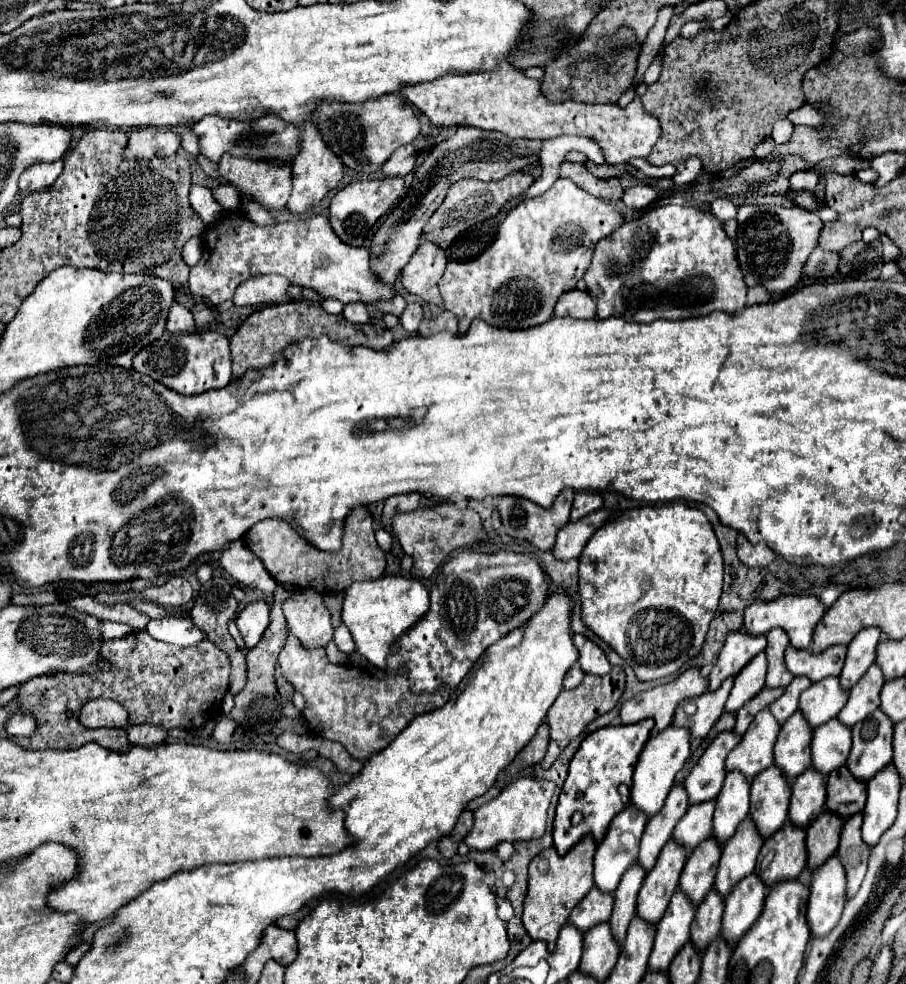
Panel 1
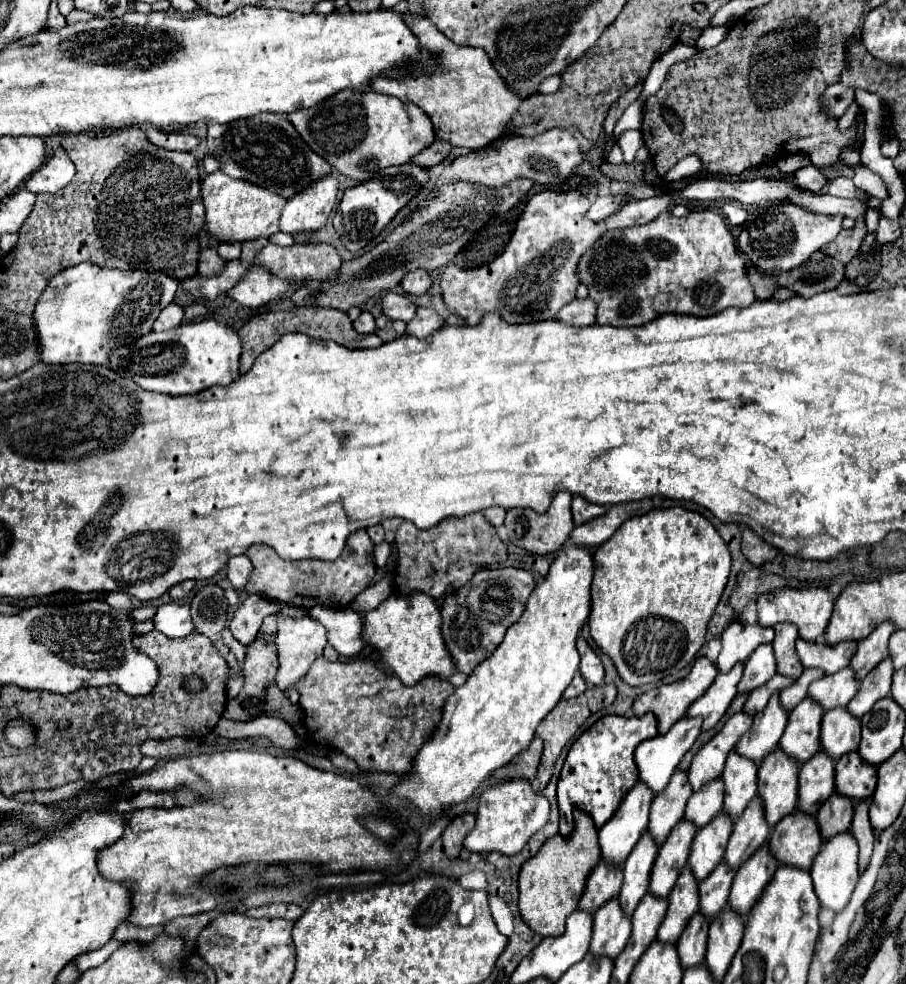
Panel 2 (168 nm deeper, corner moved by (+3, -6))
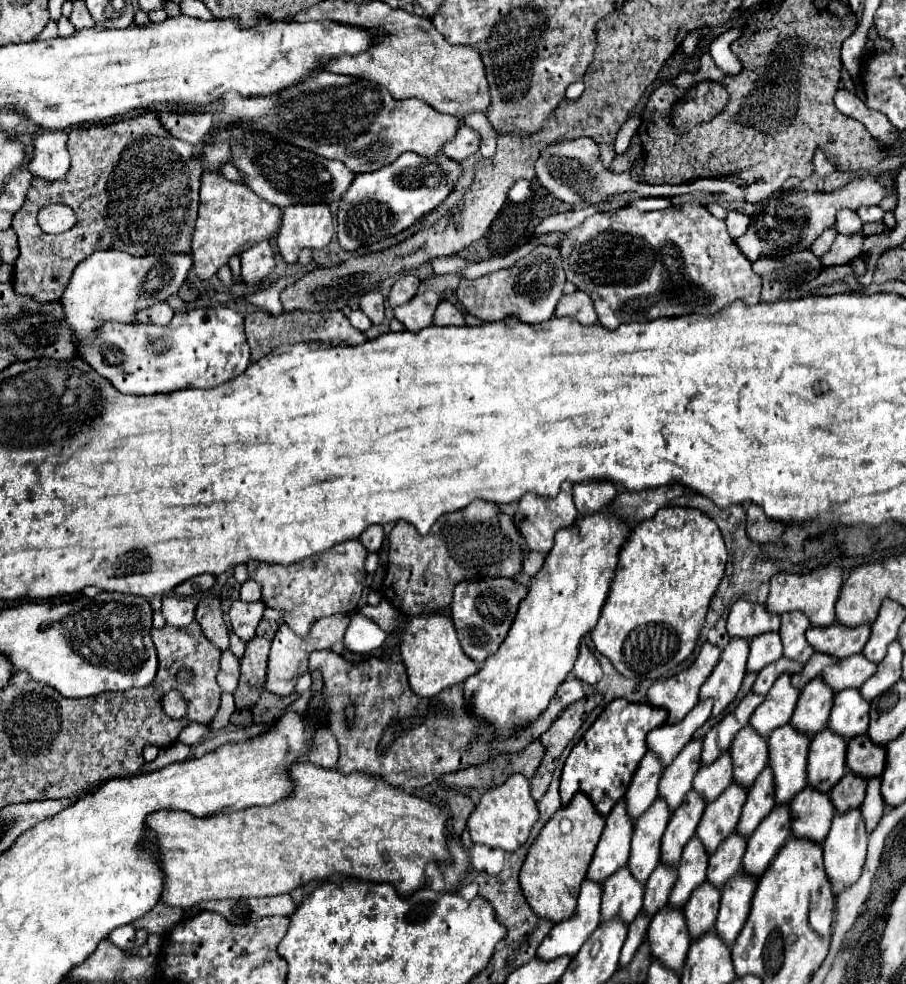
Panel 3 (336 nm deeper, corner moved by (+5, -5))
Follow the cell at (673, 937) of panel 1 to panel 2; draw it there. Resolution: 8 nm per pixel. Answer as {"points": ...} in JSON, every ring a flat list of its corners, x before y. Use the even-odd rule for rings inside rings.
{"points":[[685,868,669,894,667,914,659,926,657,942,673,944,679,940,679,934,685,930,687,922,699,912,699,894,697,882,689,868]]}

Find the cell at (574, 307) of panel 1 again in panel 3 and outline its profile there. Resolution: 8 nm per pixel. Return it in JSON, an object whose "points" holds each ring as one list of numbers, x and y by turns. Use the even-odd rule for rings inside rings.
{"points":[[573,291,571,295,563,295,555,309,557,317,575,317,581,325,597,323,597,313,591,297,585,291]]}

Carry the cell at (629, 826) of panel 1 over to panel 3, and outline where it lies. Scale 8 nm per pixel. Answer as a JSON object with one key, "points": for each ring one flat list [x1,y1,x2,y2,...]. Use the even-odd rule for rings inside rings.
{"points":[[647,751,625,793,627,811,633,819,639,817,657,799,661,773,663,773,663,765,661,765,659,757,653,751]]}

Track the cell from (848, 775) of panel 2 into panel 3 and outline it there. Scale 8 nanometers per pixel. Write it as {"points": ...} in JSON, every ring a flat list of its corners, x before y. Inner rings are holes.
{"points":[[853,737,847,747,847,767,865,777,879,777,885,769,885,747,873,745,869,737]]}

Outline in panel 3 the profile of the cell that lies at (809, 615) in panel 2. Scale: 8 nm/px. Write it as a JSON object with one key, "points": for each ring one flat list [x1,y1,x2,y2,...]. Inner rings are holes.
{"points":[[827,565,805,575,777,573,771,579,771,593,767,599,767,609,779,615,789,613,789,611,803,611,815,627,827,627,835,623,835,603,839,599,841,585,843,585,843,569,835,565]]}

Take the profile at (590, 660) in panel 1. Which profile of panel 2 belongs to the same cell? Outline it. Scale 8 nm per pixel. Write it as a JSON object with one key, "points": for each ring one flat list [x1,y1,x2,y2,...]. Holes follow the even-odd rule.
{"points":[[577,638,577,650,579,650,579,654,581,654,581,666,579,666,579,670,581,670,581,674,583,674,583,678,589,682,589,684,593,684,593,686,599,686,599,684,603,684,603,664,601,664,601,660,599,660,599,656,591,650,591,646,585,642,585,638]]}

